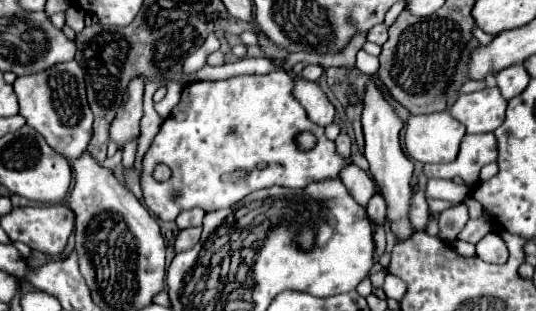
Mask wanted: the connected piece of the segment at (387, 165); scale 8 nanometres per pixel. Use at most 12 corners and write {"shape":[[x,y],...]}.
{"shape":[[373,77],[361,125],[365,159],[389,207],[397,239],[407,217],[413,161],[403,153],[403,121]]}

